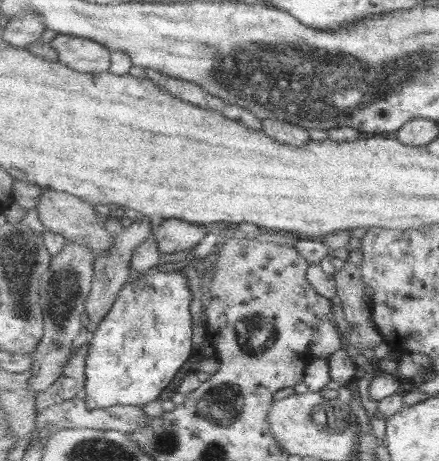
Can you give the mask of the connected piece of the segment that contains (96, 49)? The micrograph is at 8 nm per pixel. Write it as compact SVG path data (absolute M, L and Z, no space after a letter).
M58 34L51 42L61 64L83 73L108 72L112 52L105 45L86 37Z

